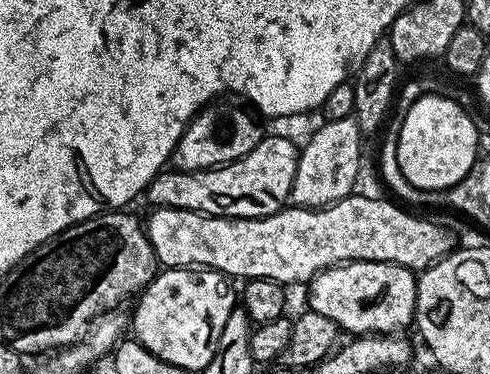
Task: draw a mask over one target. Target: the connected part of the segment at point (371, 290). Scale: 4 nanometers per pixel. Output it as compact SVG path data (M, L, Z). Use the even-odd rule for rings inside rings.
M348 261L317 273L308 283L309 308L325 315L350 335L401 334L414 325L416 287L415 270L405 269L396 263L375 261Z

